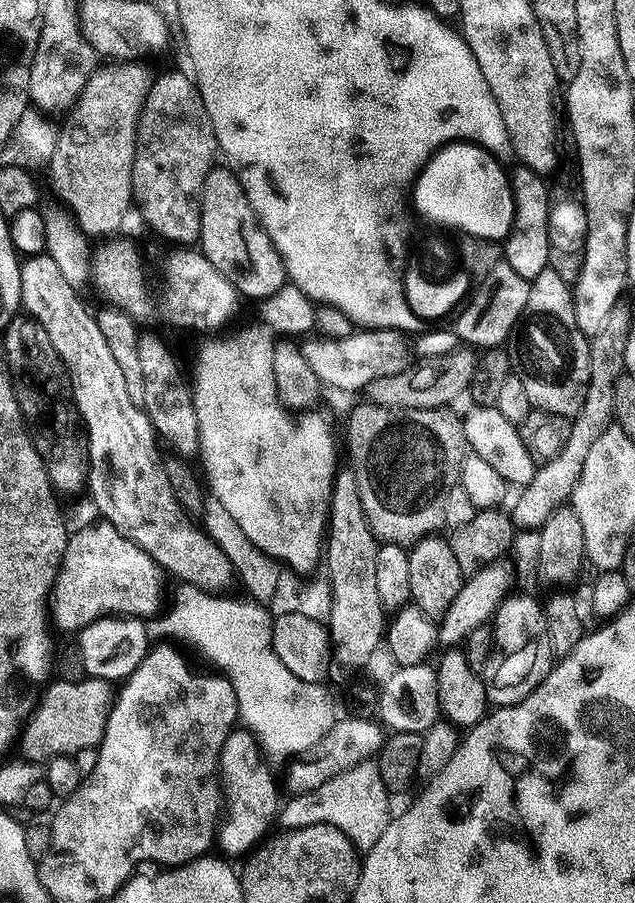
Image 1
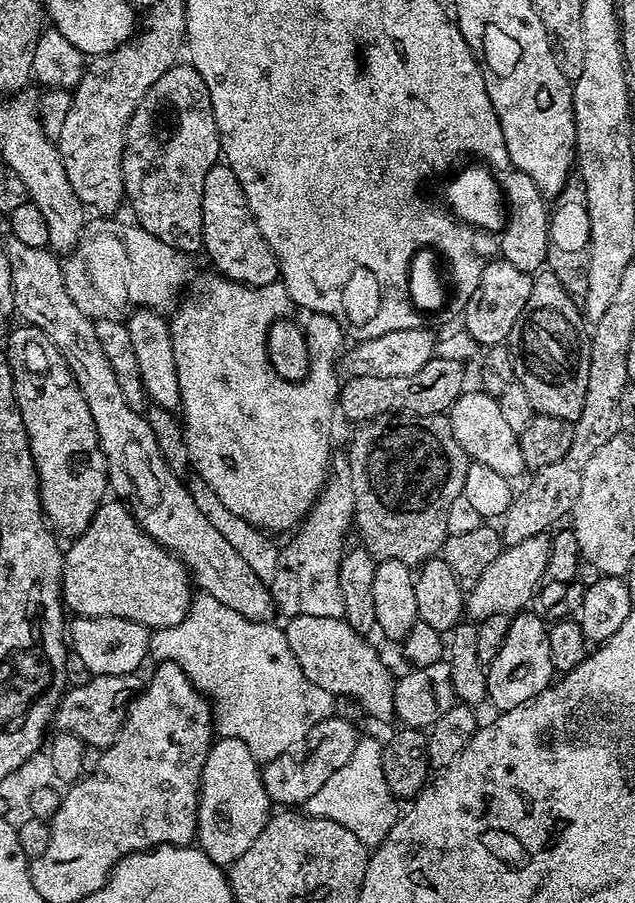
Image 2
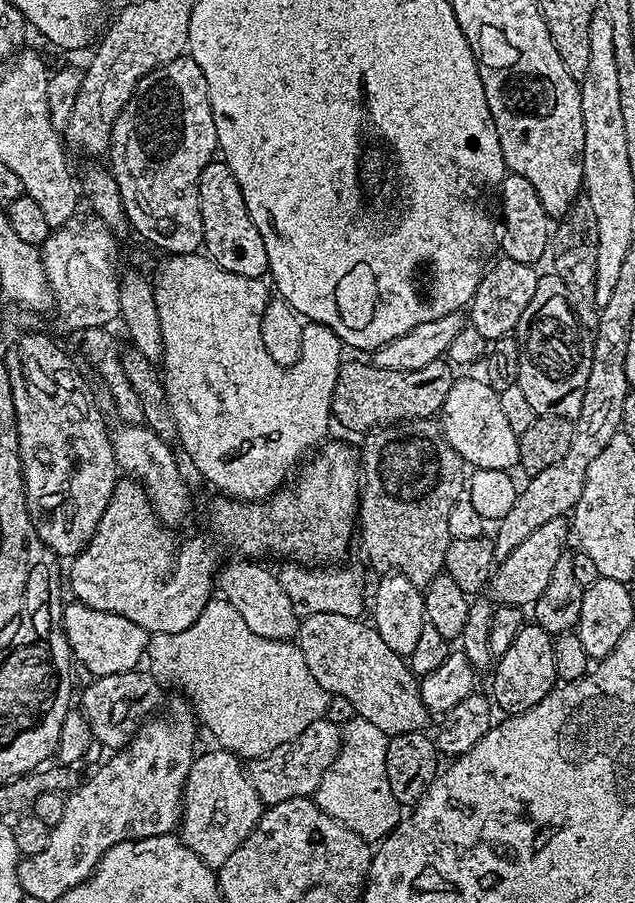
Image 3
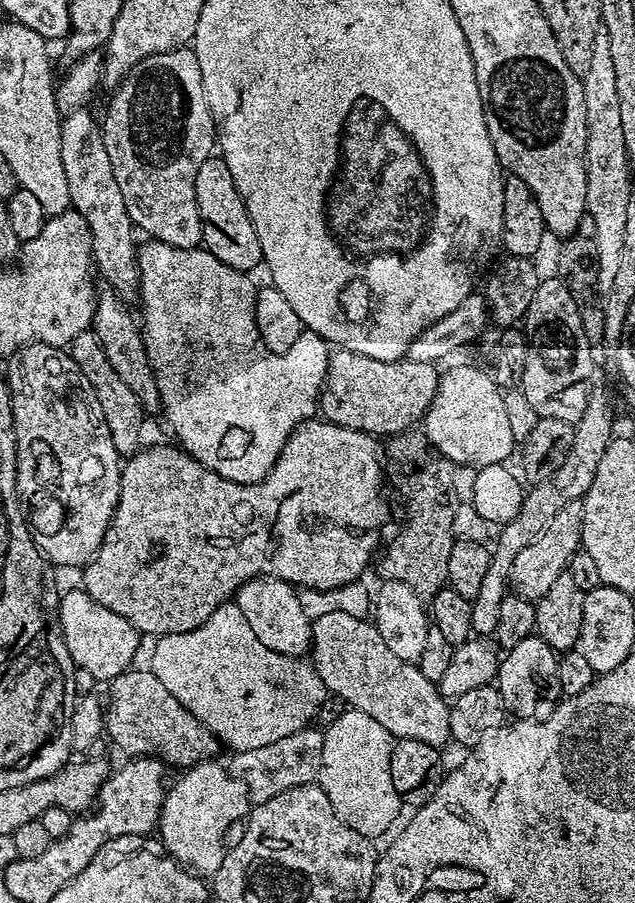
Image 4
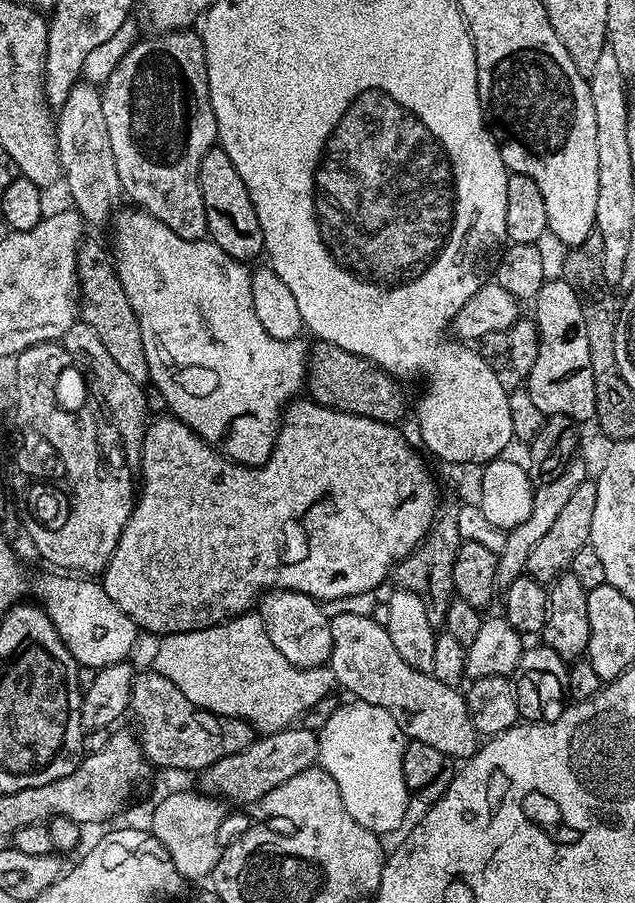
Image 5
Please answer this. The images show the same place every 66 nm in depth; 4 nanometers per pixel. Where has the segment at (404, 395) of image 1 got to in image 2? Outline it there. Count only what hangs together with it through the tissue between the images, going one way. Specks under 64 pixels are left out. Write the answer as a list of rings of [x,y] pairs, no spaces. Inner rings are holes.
[[[433,358],[418,370],[416,376],[402,378],[376,378],[348,376],[341,383],[339,406],[346,418],[353,422],[373,420],[389,414],[415,414],[417,416],[439,416],[447,413],[453,402],[465,391],[465,365],[449,359]]]

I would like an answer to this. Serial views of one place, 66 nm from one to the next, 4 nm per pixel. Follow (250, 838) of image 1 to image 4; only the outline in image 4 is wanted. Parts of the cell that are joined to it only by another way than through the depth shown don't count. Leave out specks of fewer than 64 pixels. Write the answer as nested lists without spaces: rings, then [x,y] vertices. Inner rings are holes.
[[[209,758],[185,768],[176,781],[167,785],[164,805],[160,807],[158,838],[168,849],[168,855],[197,874],[215,874],[222,866],[226,851],[224,835],[231,824],[245,819],[250,812],[248,788],[227,767]]]

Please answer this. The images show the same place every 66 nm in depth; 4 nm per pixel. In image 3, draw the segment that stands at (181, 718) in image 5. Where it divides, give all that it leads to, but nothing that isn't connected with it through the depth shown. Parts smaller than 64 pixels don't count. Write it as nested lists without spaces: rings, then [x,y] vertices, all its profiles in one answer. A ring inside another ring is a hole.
[[[140,671],[95,677],[93,684],[79,693],[79,711],[86,718],[92,738],[103,744],[105,749],[119,750],[129,744],[136,735],[136,729],[155,713],[152,711],[160,704],[161,685],[151,671]]]

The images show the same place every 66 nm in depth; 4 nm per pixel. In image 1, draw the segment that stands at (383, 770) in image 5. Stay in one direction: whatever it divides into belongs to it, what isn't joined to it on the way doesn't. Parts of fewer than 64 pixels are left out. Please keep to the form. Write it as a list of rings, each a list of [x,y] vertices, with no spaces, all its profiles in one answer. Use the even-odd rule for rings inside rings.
[[[366,759],[358,766],[330,778],[330,782],[322,782],[322,786],[318,786],[318,790],[301,792],[288,799],[283,801],[278,812],[279,823],[284,823],[281,825],[285,829],[301,828],[311,824],[329,824],[342,830],[342,834],[346,834],[346,838],[350,838],[350,842],[357,850],[372,848],[374,842],[378,842],[378,838],[382,838],[382,830],[386,830],[390,819],[390,811],[388,812],[390,793],[388,787],[382,782],[382,774],[378,770],[378,766],[371,759]]]

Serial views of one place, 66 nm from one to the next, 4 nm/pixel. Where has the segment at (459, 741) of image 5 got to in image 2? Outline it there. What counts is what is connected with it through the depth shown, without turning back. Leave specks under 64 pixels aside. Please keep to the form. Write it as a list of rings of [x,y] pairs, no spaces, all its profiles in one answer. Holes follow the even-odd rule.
[[[300,615],[288,618],[284,629],[287,644],[310,682],[333,697],[356,698],[367,717],[372,716],[382,722],[395,717],[395,677],[384,666],[377,650],[367,641],[368,638],[350,627],[347,620]]]

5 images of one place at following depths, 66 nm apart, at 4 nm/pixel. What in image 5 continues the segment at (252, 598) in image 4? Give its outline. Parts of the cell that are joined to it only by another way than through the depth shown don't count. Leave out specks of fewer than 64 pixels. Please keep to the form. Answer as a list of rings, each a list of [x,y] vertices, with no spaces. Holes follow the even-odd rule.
[[[272,590],[259,601],[258,615],[264,621],[270,642],[282,658],[299,668],[318,668],[329,663],[332,648],[330,617],[317,601],[301,592]]]

